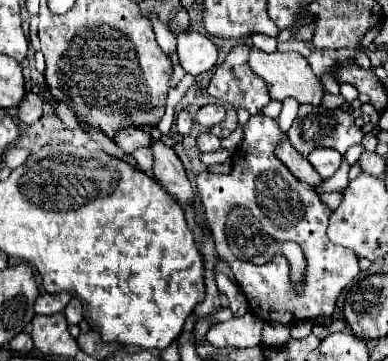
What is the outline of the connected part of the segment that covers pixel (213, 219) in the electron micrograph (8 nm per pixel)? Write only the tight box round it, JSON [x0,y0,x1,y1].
[197,114,361,324]

